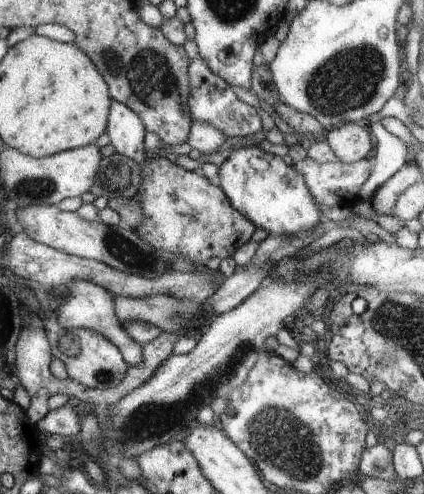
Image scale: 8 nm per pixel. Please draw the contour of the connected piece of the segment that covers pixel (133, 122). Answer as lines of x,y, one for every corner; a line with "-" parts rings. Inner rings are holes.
112,100
108,111
106,133
117,152
130,157
134,162
143,163
147,159
144,137
147,133
140,115
121,102

